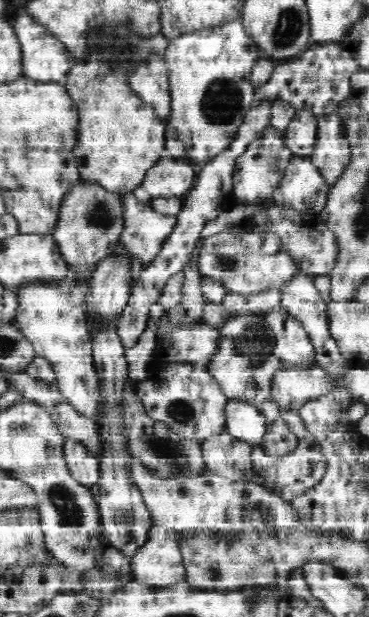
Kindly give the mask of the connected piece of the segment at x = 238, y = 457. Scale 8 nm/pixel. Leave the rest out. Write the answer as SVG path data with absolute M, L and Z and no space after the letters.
M226 428L201 442L209 471L233 481L251 479L250 455L254 445L231 435Z

